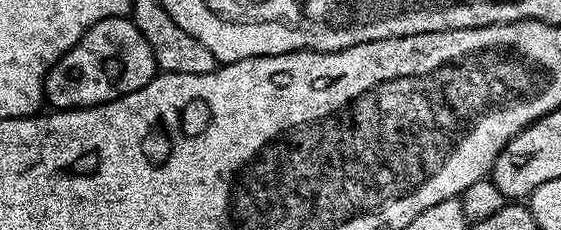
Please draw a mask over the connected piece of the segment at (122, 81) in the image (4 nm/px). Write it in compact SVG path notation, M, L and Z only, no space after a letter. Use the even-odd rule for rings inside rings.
M111 17L85 29L80 42L66 55L62 55L62 59L58 59L58 63L44 80L44 95L47 104L56 111L89 109L92 105L104 105L107 101L113 101L122 95L130 95L146 87L146 83L150 83L157 76L154 51L150 51L150 43L146 43L142 31L138 31L138 27L128 17Z

